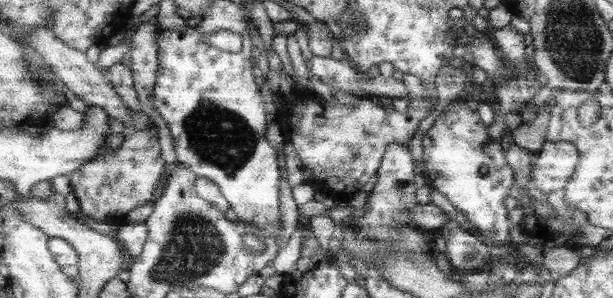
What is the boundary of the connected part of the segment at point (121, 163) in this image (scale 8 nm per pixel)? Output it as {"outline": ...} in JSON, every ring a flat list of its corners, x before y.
{"outline":[[157,128,129,132,120,148,112,151,105,142,96,160,87,162,78,172,72,174,73,194,79,201,80,213,98,222,119,225,125,222,128,212,159,197,168,175,168,164,162,158]]}

